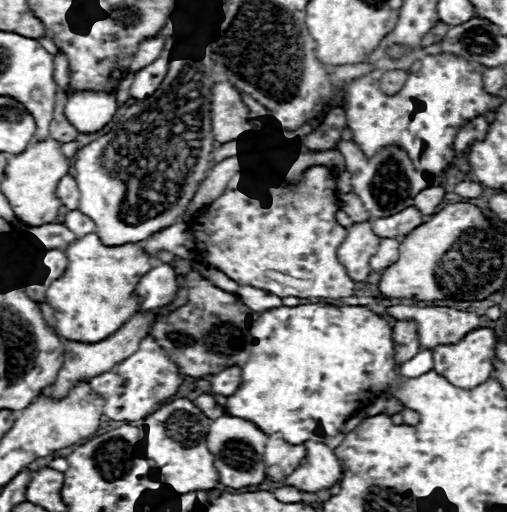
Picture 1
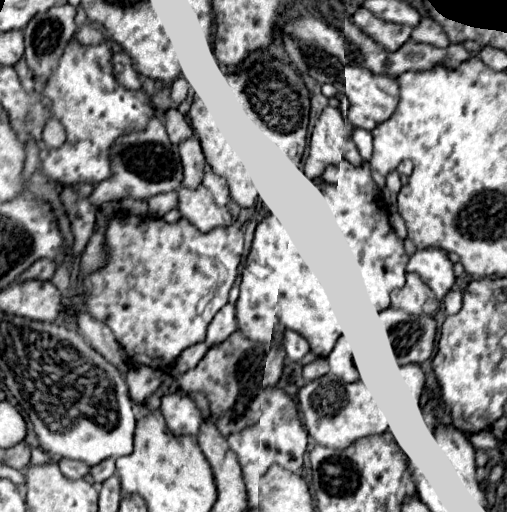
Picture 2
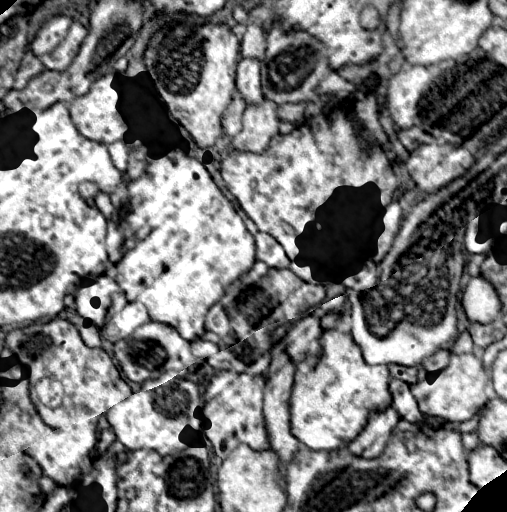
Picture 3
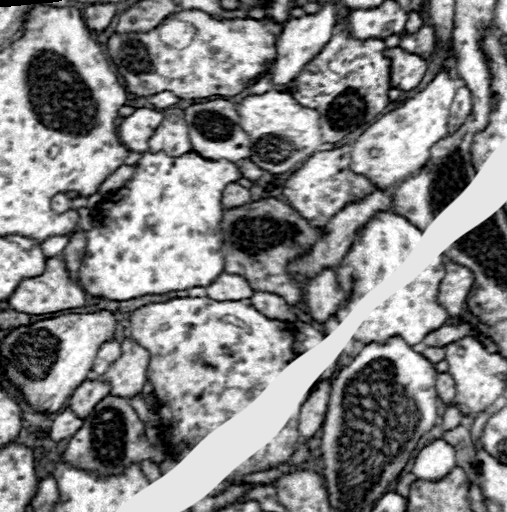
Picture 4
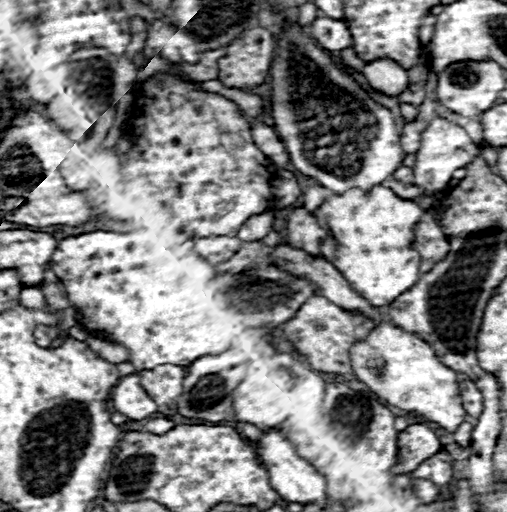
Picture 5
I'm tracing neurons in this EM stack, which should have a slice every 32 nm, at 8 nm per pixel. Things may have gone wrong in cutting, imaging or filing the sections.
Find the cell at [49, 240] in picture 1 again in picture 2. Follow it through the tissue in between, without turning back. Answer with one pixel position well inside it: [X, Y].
[109, 499]

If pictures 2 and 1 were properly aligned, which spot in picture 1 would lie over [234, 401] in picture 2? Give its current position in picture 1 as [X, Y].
[187, 332]

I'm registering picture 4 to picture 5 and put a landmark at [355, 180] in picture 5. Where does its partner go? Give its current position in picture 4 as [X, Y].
[388, 356]

